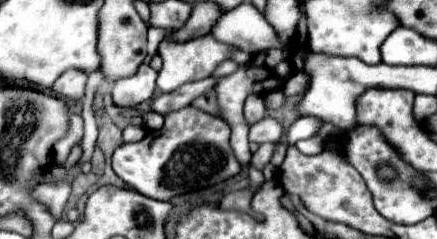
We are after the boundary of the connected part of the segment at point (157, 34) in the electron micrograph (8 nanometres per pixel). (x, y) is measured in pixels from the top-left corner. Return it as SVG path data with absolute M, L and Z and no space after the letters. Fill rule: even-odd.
M150 27L150 29L148 29L148 55L150 55L150 57L156 55L158 45L162 43L164 37L166 37L164 29L158 29L158 27Z

